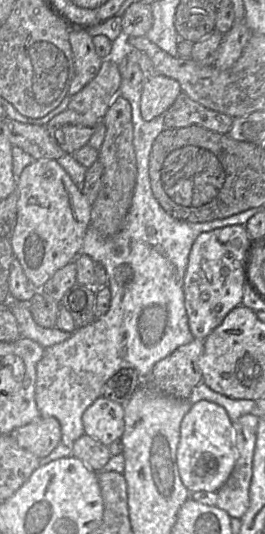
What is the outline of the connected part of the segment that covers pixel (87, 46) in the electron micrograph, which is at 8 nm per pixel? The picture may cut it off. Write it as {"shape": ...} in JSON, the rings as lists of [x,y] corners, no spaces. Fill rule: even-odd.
{"shape":[[[74,25],[70,30],[70,44],[74,59],[75,75],[68,94],[74,96],[100,71],[102,59],[97,55],[93,37],[88,33],[87,25]]]}

